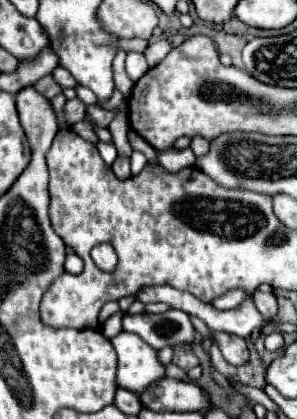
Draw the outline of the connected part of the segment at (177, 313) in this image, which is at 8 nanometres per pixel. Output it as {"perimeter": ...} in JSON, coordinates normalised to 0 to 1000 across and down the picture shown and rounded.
{"perimeter":[[[559,740],[545,749],[418,749],[411,778],[424,792],[471,802],[519,835],[545,835],[559,826],[613,831],[646,826],[660,807],[660,788],[640,768],[640,754],[613,740]]]}

